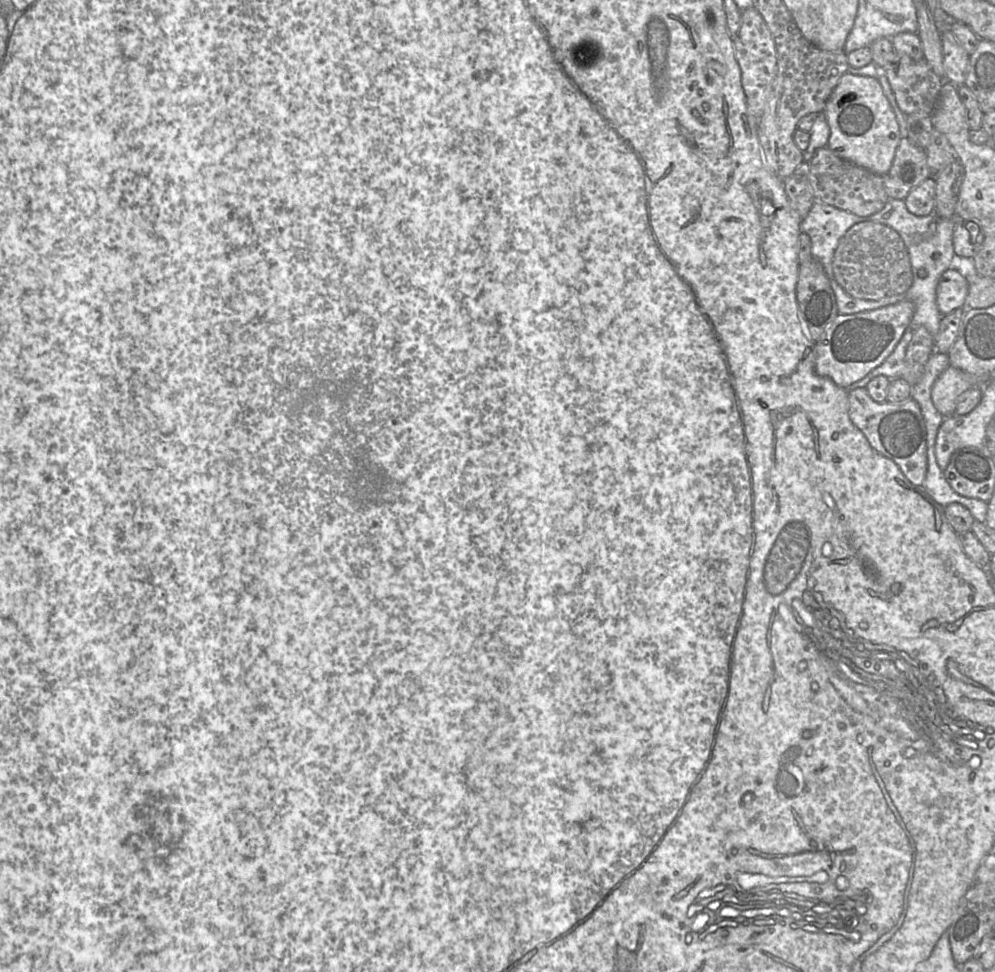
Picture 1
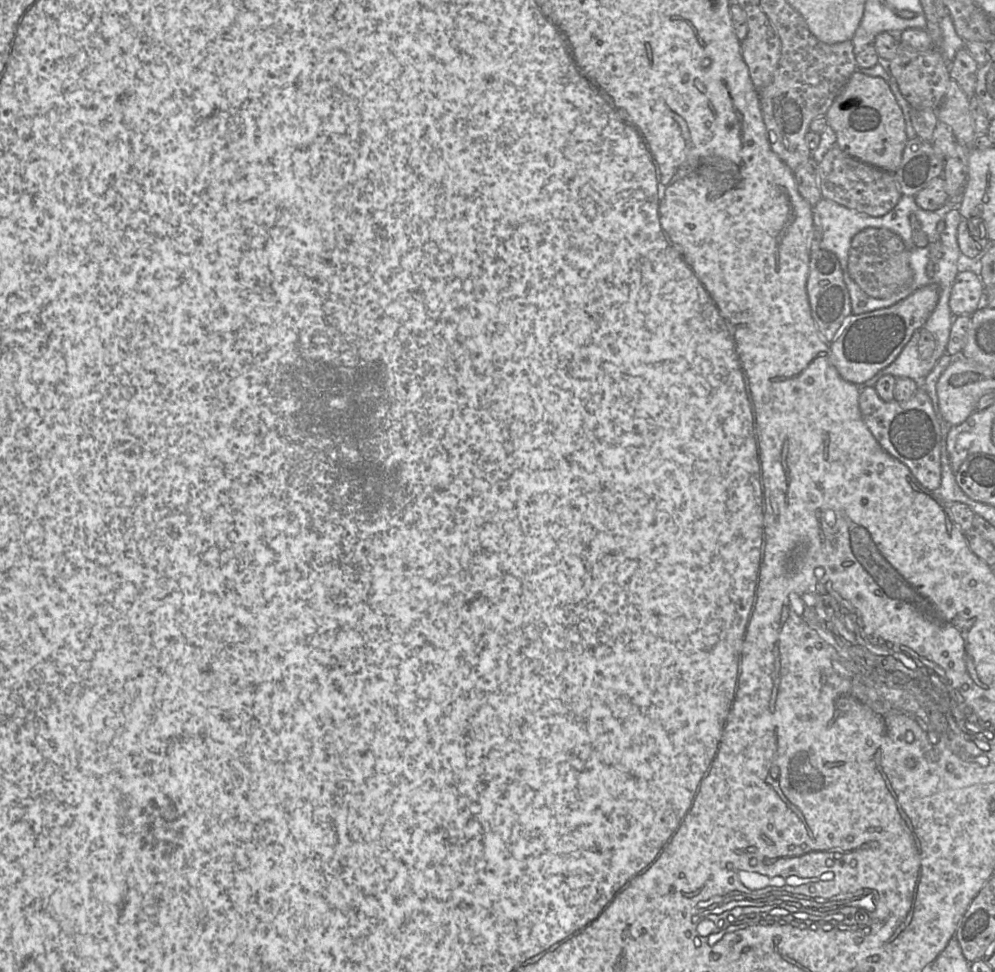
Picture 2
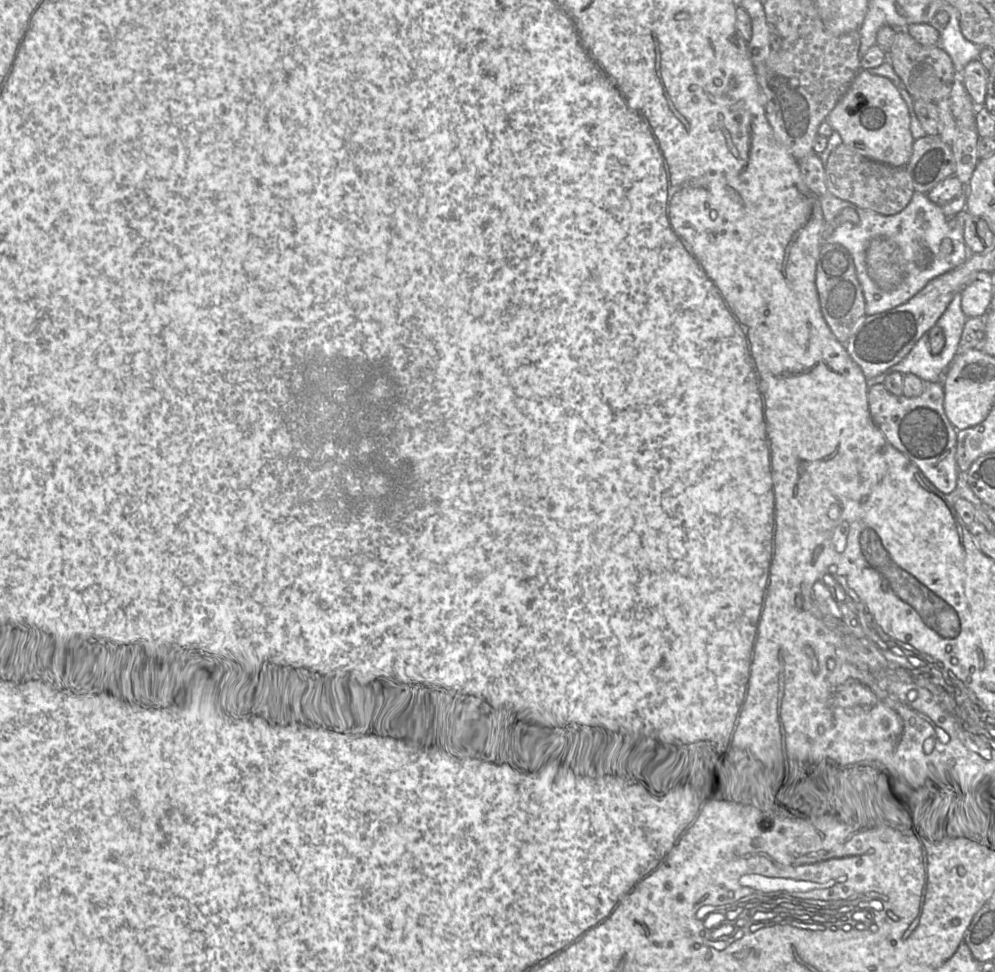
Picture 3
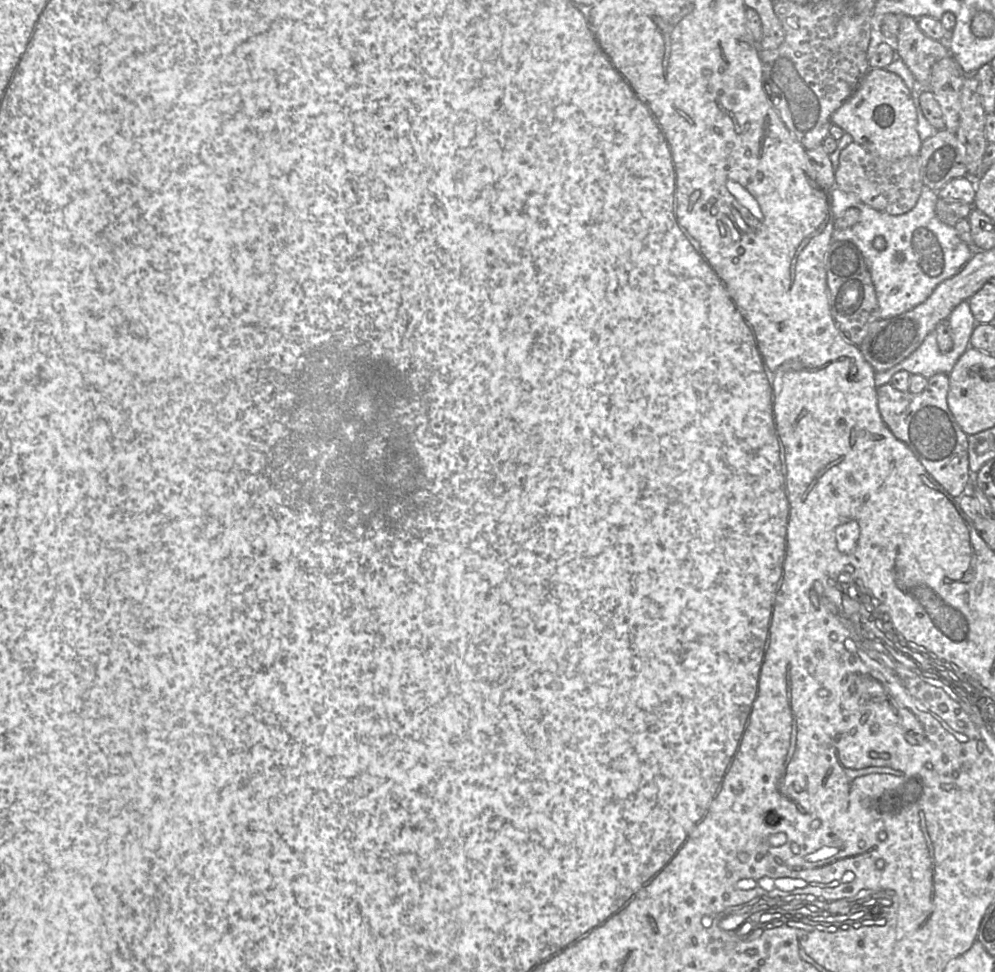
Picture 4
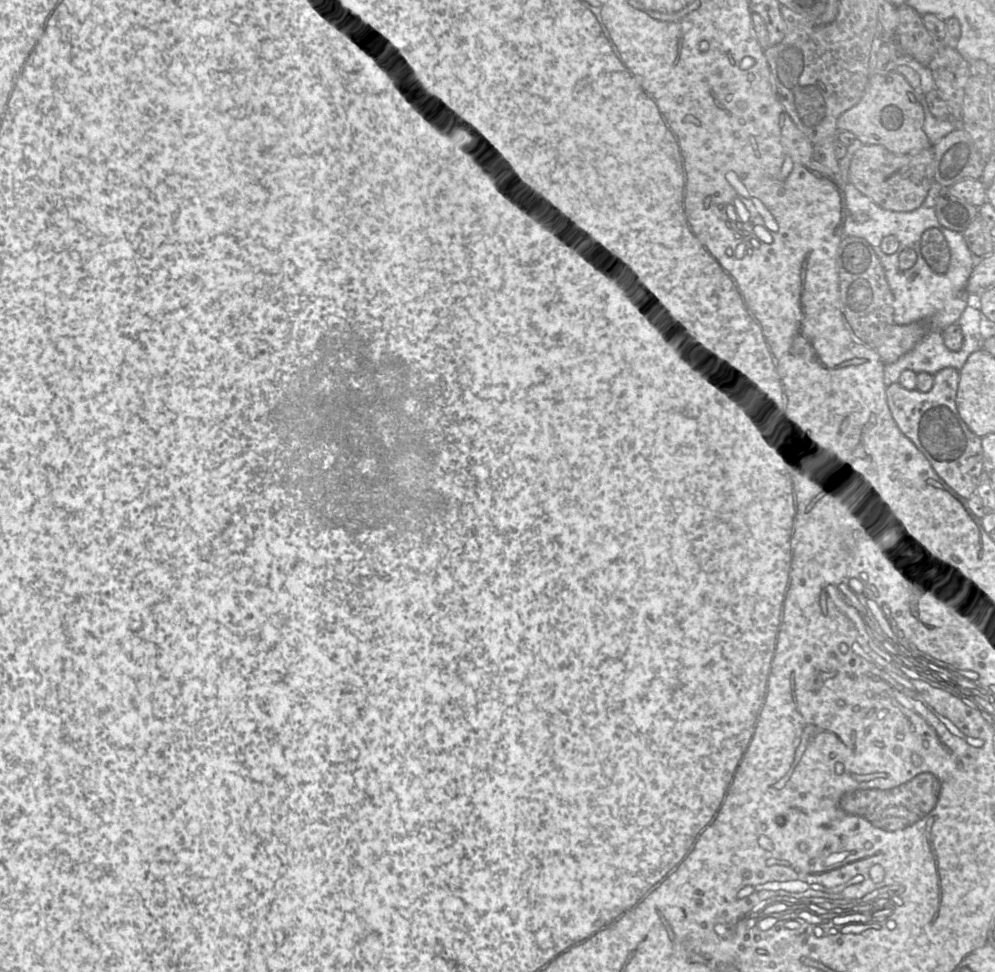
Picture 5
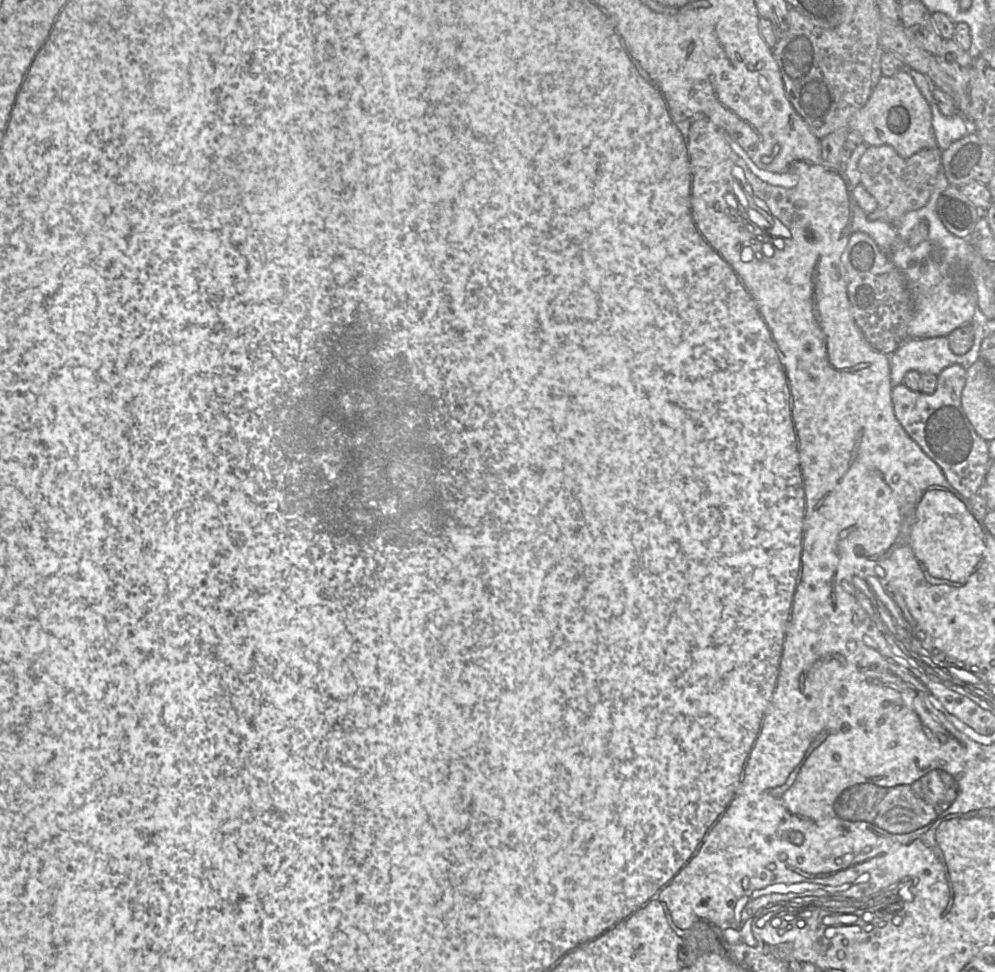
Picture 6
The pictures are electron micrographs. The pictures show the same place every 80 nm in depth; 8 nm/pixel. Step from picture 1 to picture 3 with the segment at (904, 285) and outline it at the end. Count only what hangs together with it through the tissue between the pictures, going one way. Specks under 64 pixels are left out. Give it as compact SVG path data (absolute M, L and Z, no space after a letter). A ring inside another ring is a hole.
M873 238L866 250L865 261L869 276L884 291L895 289L904 279L902 251L889 238Z

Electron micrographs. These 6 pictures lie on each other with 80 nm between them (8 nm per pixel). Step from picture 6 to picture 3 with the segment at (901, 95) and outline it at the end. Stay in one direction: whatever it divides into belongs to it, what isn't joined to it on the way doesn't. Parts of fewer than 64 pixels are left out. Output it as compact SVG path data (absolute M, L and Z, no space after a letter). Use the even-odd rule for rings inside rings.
M860 70L826 120L839 133L842 144L867 158L891 166L905 166L911 157L915 139L910 130L908 107L892 81L884 76Z

